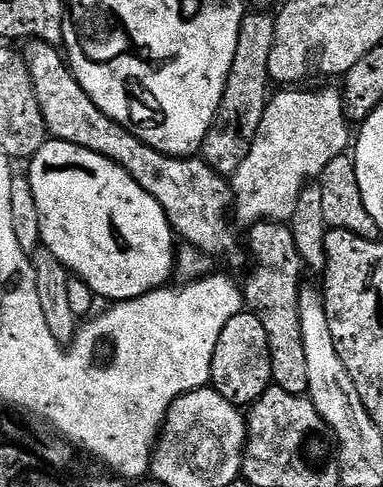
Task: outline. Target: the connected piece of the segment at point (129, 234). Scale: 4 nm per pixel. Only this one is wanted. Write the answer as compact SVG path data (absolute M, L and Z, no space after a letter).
M75 148L67 158L67 166L55 174L54 209L65 220L72 251L79 253L108 282L107 297L123 304L131 304L134 298L146 299L159 292L154 290L164 289L168 285L167 274L171 274L171 234L167 234L165 211L158 197L151 195L134 176L120 162L82 148Z

